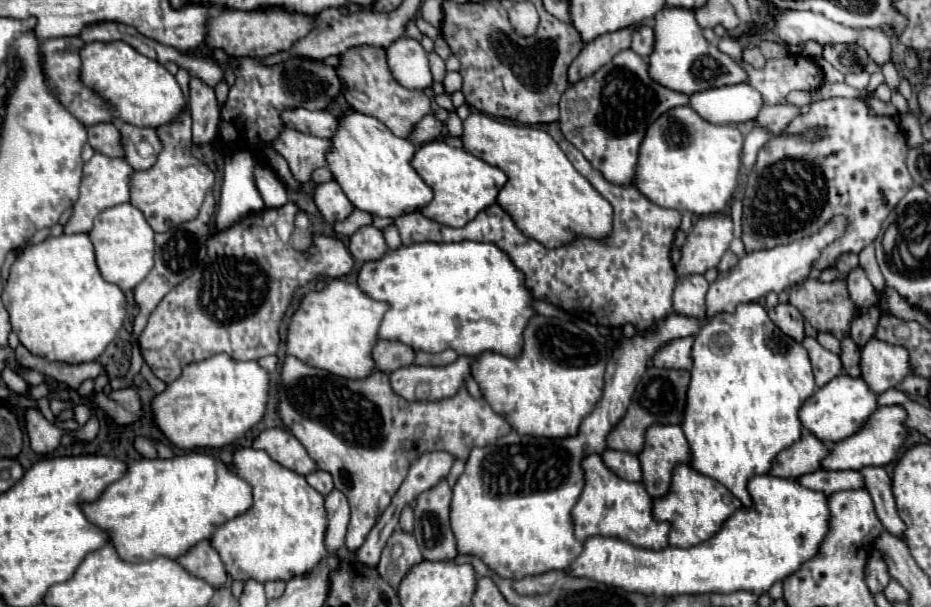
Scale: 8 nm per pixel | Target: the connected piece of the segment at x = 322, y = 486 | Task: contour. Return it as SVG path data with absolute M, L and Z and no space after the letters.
M313 471L313 473L309 473L307 475L307 483L315 491L319 491L323 497L327 497L329 491L333 491L333 479L331 479L331 475L327 471Z

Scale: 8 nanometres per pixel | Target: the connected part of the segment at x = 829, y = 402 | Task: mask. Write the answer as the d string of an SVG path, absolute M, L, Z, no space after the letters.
M839 375L837 379L831 379L825 387L819 387L803 405L799 411L801 425L817 435L823 443L837 443L849 435L853 435L865 421L867 417L877 409L877 397L869 391L869 387L855 377L849 375Z

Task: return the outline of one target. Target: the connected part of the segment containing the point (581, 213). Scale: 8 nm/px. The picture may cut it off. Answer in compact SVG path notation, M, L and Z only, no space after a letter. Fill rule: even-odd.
M471 113L463 121L463 151L505 171L509 183L501 187L497 205L517 223L519 231L545 247L559 247L575 237L603 239L611 233L611 205L581 177L557 141L541 129L497 121L485 113Z

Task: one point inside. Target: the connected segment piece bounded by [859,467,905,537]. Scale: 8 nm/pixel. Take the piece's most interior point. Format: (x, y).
(877, 481)

